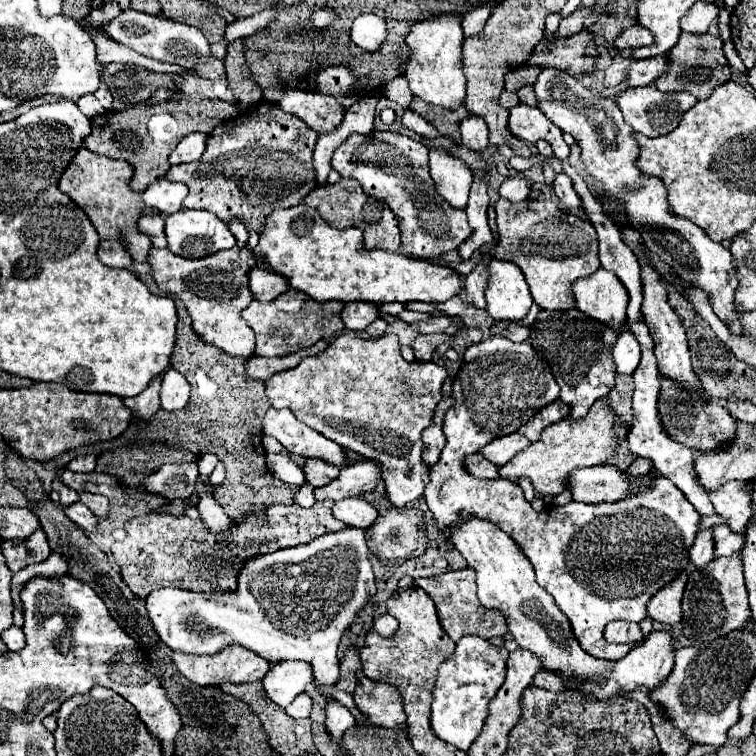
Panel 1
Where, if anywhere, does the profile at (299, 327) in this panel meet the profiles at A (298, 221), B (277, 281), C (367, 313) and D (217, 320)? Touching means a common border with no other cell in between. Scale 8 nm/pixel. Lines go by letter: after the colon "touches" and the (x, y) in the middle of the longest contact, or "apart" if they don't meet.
A: touches (314, 299)
B: touches (273, 298)
C: touches (340, 318)
D: touches (249, 326)

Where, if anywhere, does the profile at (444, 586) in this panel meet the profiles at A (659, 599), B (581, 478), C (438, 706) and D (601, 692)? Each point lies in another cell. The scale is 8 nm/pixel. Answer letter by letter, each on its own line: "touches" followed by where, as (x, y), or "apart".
A: apart
B: apart
C: touches (473, 635)
D: touches (482, 604)

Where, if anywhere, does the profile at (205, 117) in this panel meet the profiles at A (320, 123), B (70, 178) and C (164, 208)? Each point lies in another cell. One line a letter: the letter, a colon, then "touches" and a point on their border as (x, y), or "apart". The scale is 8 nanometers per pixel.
A: apart
B: touches (116, 158)
C: touches (152, 182)

